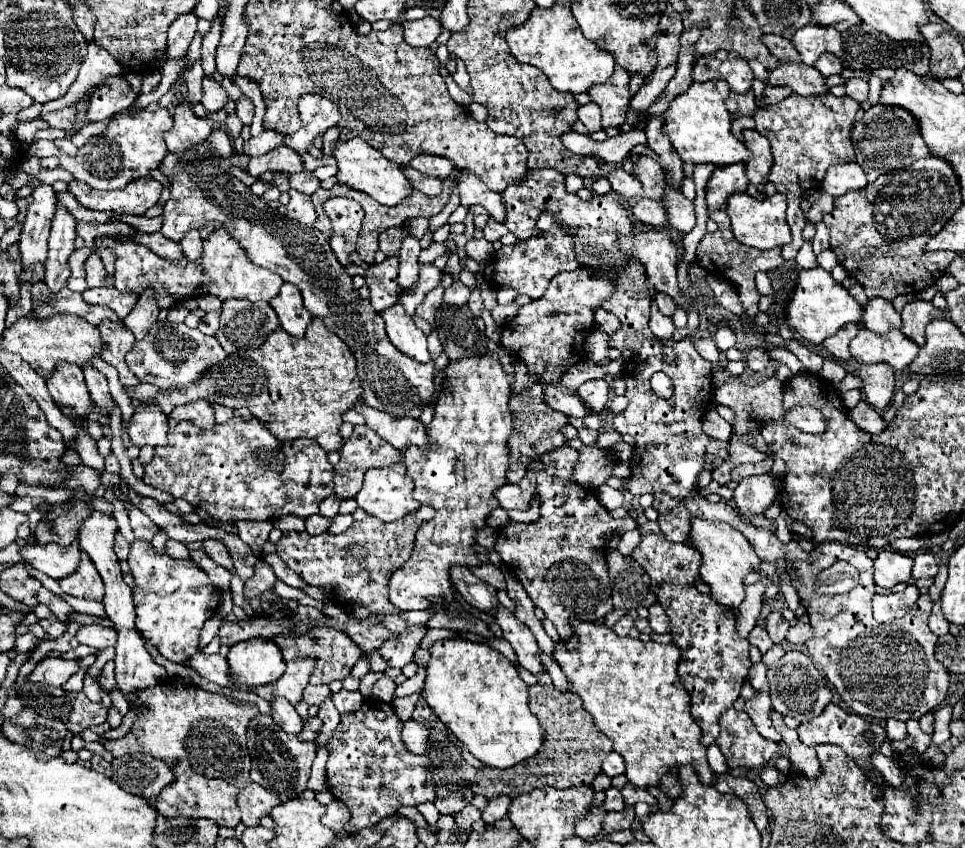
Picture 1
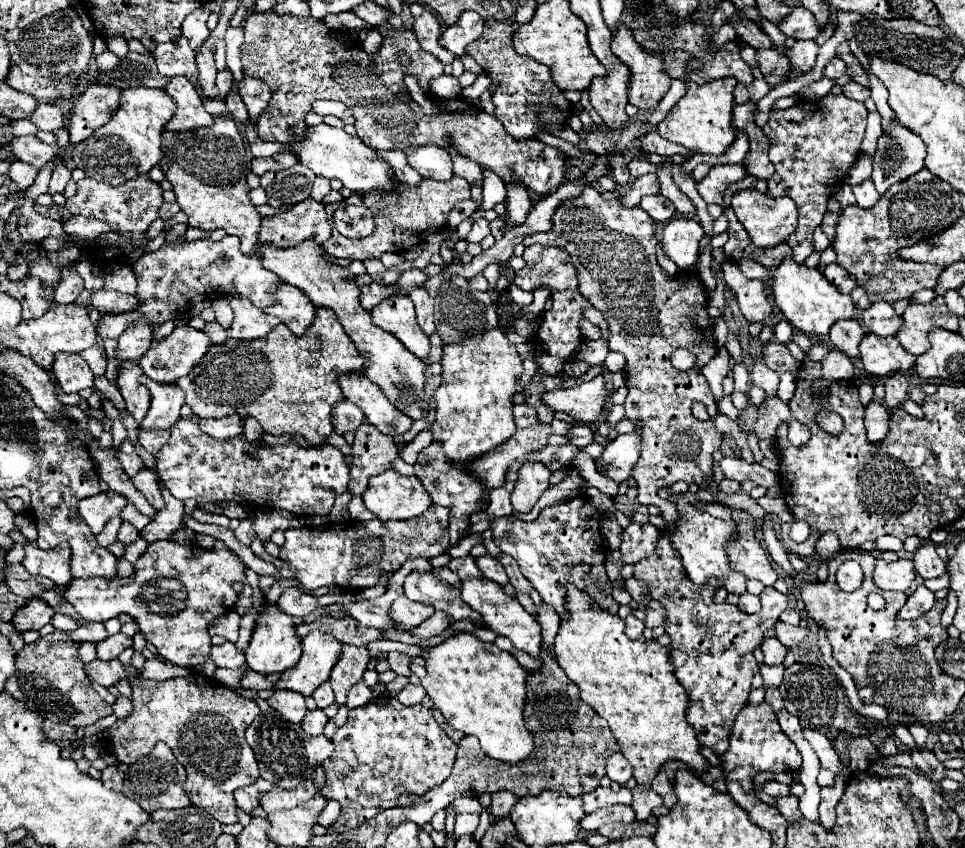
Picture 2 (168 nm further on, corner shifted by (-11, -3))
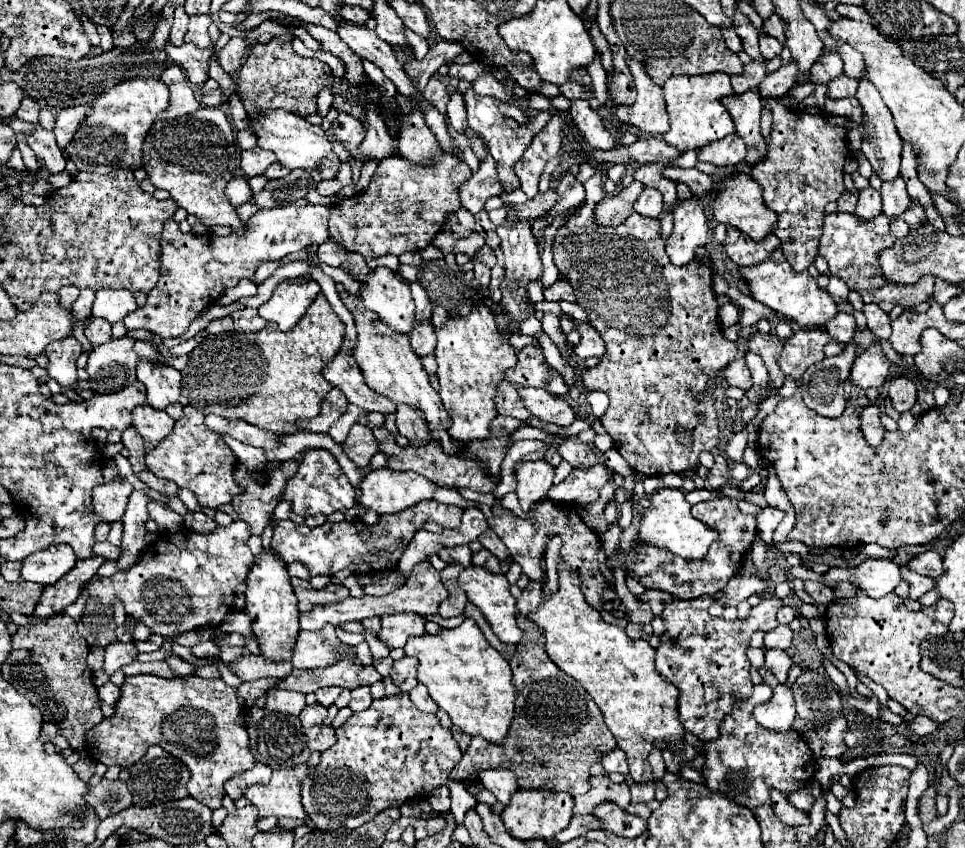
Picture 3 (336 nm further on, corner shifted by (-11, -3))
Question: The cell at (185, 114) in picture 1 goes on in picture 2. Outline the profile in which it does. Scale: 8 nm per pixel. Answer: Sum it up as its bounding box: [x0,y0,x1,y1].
[165,78,213,132]

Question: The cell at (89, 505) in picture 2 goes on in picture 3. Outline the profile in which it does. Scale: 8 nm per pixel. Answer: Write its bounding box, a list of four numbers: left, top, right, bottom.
[93,478,133,522]

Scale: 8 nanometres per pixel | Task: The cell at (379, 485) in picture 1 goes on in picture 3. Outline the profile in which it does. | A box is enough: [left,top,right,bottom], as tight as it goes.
[359,468,437,514]

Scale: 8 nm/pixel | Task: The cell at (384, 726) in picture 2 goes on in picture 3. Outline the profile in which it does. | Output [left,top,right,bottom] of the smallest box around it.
[301,692,461,830]

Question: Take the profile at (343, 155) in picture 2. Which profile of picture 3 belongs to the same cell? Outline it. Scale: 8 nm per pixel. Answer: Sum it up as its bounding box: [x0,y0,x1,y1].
[247,110,331,170]

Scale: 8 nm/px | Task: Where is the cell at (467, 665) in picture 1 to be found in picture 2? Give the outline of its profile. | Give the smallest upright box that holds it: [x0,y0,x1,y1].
[421,632,535,764]

